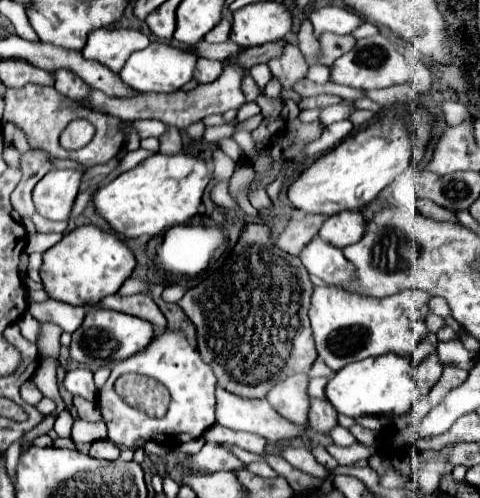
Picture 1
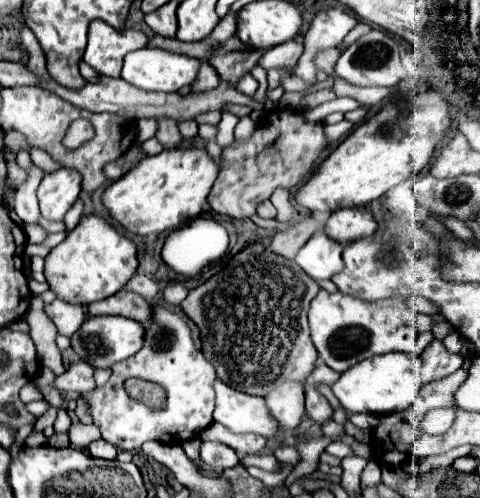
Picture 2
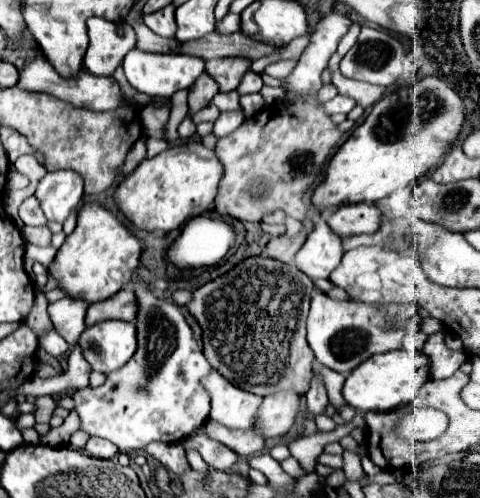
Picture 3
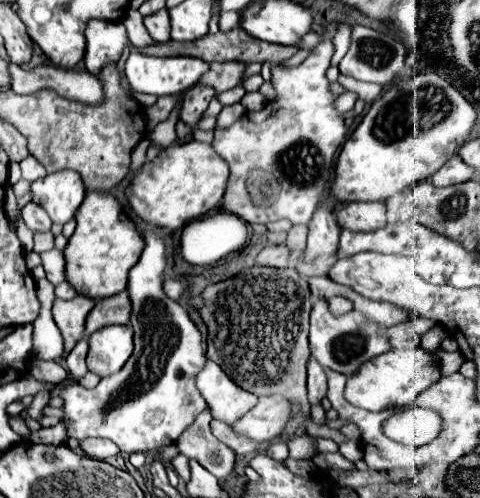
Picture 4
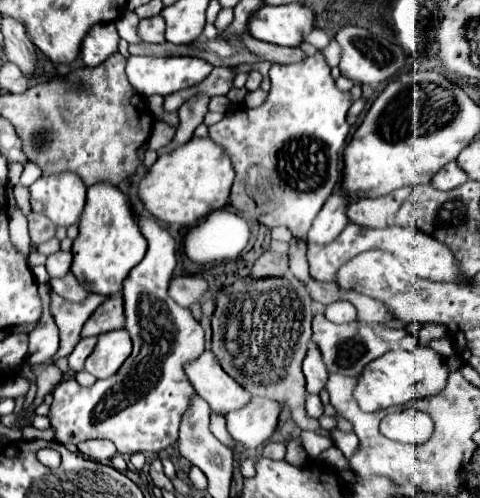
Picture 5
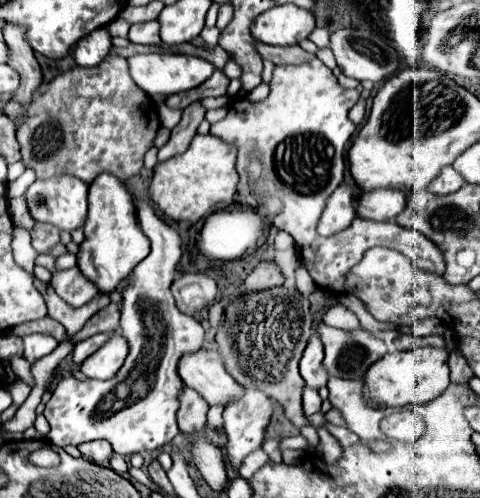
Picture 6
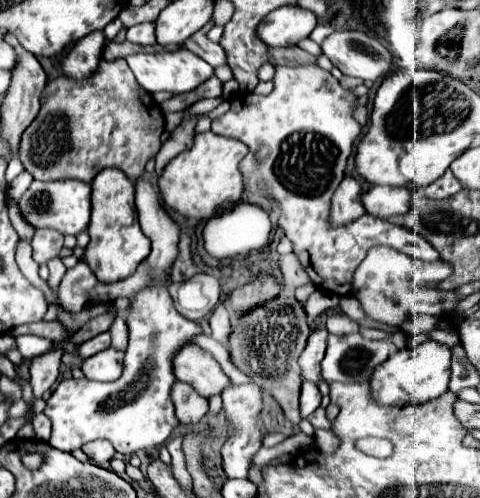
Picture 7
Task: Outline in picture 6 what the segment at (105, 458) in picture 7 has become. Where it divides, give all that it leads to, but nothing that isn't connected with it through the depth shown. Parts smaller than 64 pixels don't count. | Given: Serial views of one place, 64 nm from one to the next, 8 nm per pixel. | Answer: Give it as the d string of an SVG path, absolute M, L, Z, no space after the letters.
M92 440L92 442L84 442L78 446L78 450L84 454L86 460L98 464L98 466L110 466L110 456L112 456L112 446L106 440Z

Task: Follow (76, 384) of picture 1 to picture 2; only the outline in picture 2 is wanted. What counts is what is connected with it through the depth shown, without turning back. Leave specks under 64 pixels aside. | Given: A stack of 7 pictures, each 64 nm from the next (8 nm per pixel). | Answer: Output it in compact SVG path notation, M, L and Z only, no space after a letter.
M78 360L62 376L58 376L54 380L54 386L64 392L78 392L78 394L88 392L94 388L92 372L94 372L94 368L90 364L86 364L84 360Z

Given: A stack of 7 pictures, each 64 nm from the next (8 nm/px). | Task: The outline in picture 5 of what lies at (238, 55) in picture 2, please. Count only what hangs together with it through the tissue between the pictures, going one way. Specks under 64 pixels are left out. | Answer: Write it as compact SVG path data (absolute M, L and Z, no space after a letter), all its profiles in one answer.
M214 68L212 74L204 80L202 94L208 94L208 96L226 96L228 90L232 88L232 80L234 80L232 68Z

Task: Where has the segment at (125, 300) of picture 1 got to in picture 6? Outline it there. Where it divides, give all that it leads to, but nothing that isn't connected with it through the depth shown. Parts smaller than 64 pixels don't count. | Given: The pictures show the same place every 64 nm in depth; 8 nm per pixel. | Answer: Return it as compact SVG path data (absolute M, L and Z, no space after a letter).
M112 302L110 306L106 306L104 310L100 310L96 316L92 316L92 318L86 322L86 326L84 326L78 334L72 336L72 342L74 342L74 344L76 344L76 342L82 342L82 340L86 340L86 338L90 338L90 336L94 336L94 334L98 334L98 332L108 332L108 334L112 334L112 332L118 330L118 320L120 320L120 310L118 310L118 306Z

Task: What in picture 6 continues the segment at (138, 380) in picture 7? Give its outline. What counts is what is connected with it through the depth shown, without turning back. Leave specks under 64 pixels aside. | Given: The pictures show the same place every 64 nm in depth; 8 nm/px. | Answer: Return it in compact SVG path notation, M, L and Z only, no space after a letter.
M148 198L136 200L136 210L138 210L138 222L142 226L142 232L152 242L152 250L134 268L132 276L128 276L128 280L132 280L132 288L128 288L128 292L122 292L124 304L122 304L120 328L122 328L122 336L128 340L130 352L128 352L126 362L120 368L118 376L114 376L112 380L76 380L70 376L70 378L62 378L56 384L52 398L44 410L44 416L50 422L48 440L54 446L60 446L60 448L80 446L82 442L104 438L112 444L116 454L130 456L136 452L162 448L178 434L178 424L176 424L178 400L176 400L176 396L184 384L176 372L176 366L178 366L178 360L182 354L196 352L202 348L204 328L192 316L182 314L176 308L174 298L170 294L170 284L176 276L176 264L180 262L180 256L182 256L182 240L180 240L178 232L156 214L156 210Z

